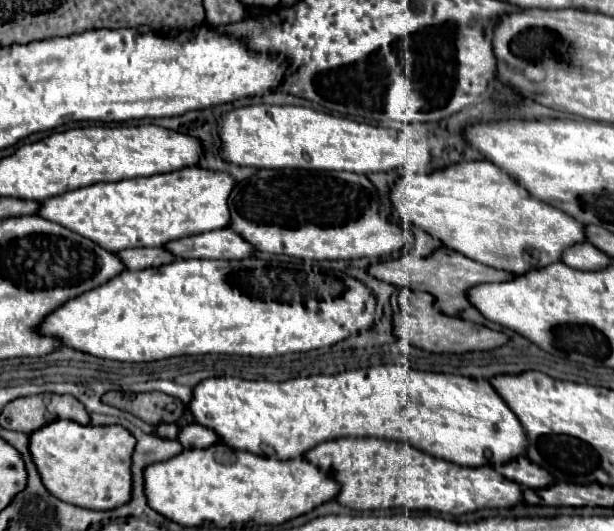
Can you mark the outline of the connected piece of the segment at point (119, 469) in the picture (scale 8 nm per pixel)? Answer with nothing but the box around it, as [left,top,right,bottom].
[29,421,135,509]

